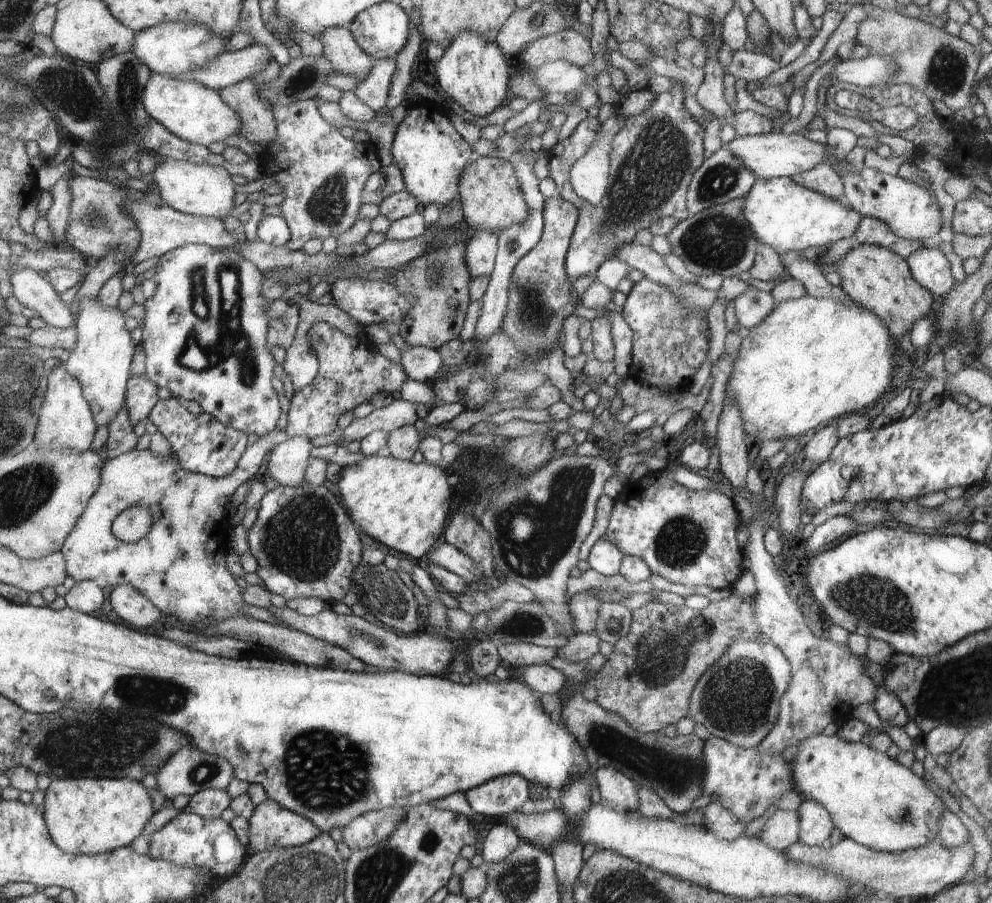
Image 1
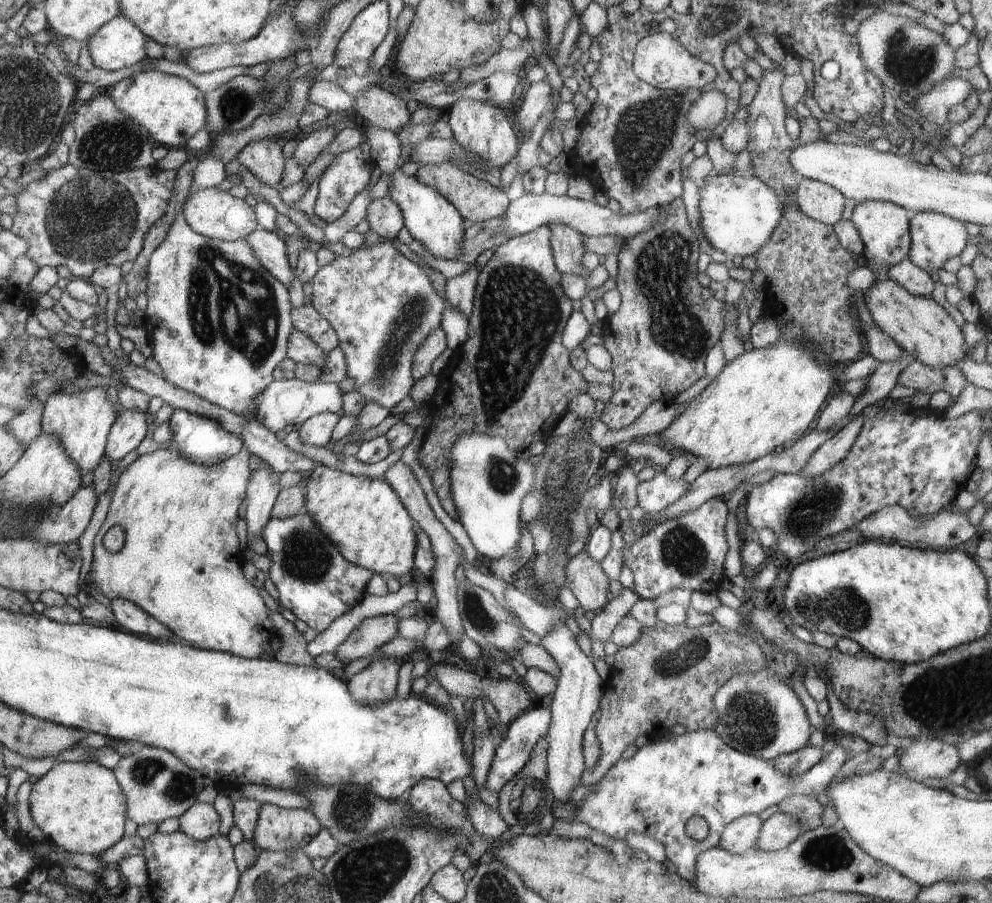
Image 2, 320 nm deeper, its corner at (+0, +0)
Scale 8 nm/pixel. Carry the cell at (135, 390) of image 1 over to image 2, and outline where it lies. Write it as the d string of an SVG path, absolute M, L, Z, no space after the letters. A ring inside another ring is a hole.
M121 410L109 434L104 458L118 464L126 454L138 449L148 434L146 413L140 410Z

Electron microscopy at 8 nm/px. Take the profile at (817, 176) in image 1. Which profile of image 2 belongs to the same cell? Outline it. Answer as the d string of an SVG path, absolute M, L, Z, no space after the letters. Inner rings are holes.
M803 179L798 184L795 198L802 214L829 226L842 219L848 201L836 188L811 179Z

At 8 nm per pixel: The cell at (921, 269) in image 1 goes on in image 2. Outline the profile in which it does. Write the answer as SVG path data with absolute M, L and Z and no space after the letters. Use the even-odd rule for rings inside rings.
M905 259L902 263L892 266L888 270L888 278L902 284L910 294L930 298L935 283L930 273L924 268L918 268L914 262Z

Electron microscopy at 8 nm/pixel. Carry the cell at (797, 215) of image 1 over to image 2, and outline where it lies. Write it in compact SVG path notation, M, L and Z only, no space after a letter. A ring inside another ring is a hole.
M711 173L700 183L700 228L708 242L715 250L720 250L729 258L735 256L748 257L755 255L772 236L774 228L778 226L780 218L782 218L782 210L784 210L784 202L778 196L778 192L774 188L770 188L768 184L764 184L758 176L748 175L742 176L737 173L728 175L717 175Z

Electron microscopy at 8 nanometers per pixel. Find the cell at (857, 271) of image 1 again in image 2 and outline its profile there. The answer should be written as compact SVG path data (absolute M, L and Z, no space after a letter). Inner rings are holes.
M890 278L876 279L863 293L864 303L870 310L876 326L918 362L932 368L946 368L964 360L968 346L963 330L954 322L952 316L931 298L914 296L906 288L902 288L902 284Z

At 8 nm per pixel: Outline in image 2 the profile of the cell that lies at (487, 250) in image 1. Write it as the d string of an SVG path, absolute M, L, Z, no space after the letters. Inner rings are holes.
M472 265L469 270L446 282L446 294L444 294L446 302L452 308L458 308L462 314L466 314L466 318L470 317L473 310L479 276L480 269L476 265Z

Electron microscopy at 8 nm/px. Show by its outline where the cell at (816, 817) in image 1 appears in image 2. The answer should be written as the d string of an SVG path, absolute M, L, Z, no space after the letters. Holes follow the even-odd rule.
M778 811L762 824L755 848L764 851L780 851L802 836L801 824L796 816Z

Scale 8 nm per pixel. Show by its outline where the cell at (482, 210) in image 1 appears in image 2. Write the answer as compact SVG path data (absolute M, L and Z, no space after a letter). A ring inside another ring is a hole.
M449 162L426 164L419 168L415 176L422 184L426 184L426 186L438 190L442 196L446 196L448 201L460 210L460 214L465 218L467 224L494 220L494 218L500 218L500 216L504 217L509 208L510 200L500 188L492 186L486 180L476 178L476 176L458 168L455 164Z

